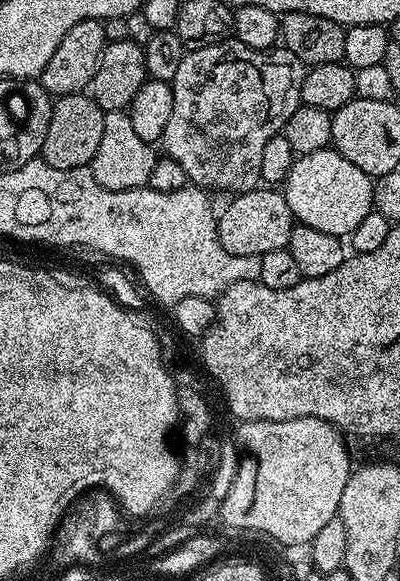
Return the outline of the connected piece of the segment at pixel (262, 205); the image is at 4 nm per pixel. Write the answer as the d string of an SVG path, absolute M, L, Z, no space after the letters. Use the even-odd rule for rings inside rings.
M255 189L235 194L234 199L223 211L217 212L220 245L228 253L240 257L262 256L272 253L272 249L287 249L296 220L292 209L288 209L285 194L278 189ZM266 190L266 191L262 191Z

